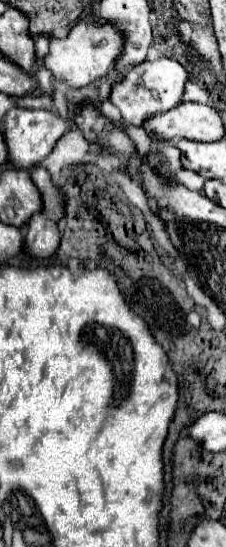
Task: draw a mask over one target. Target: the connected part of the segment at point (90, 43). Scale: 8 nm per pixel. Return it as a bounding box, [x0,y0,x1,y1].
[41,16,123,88]

